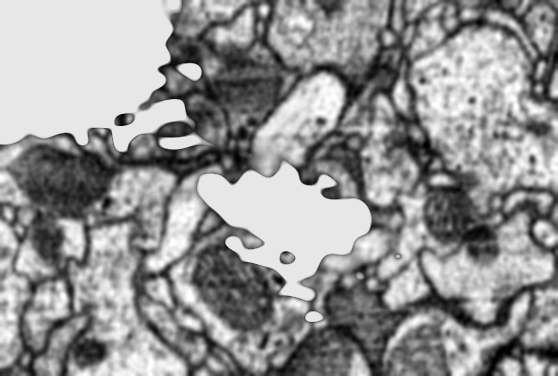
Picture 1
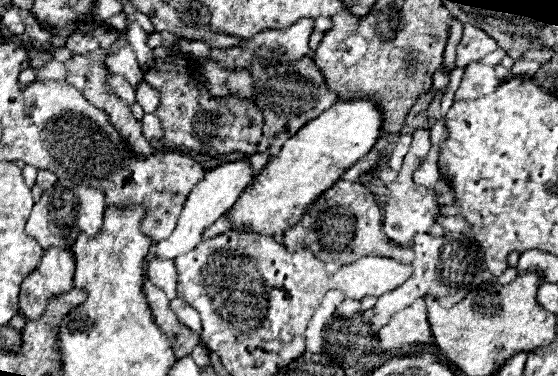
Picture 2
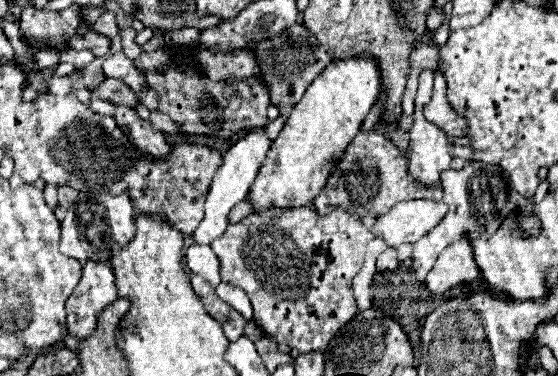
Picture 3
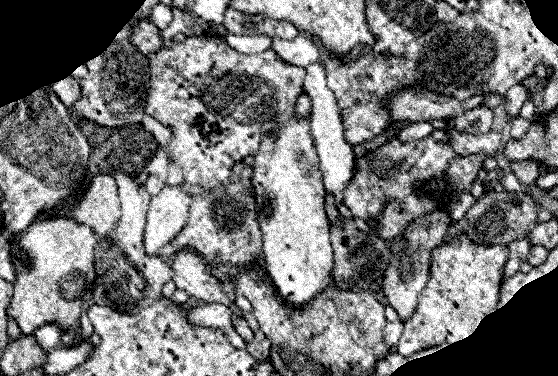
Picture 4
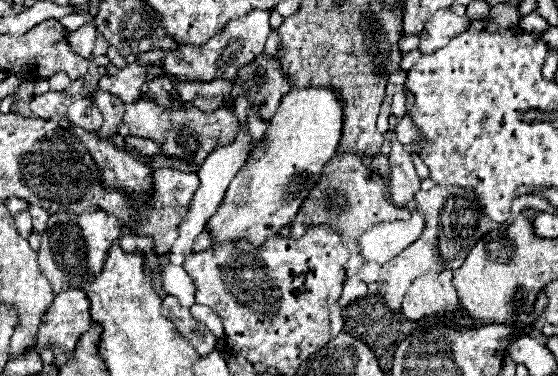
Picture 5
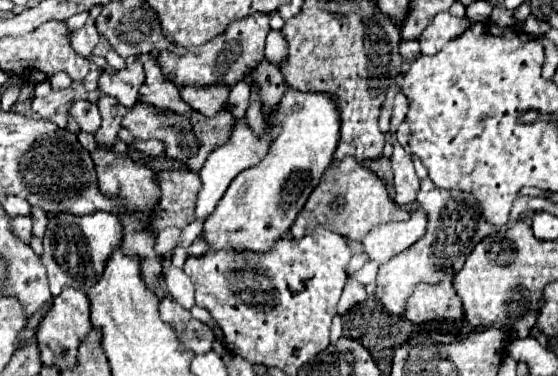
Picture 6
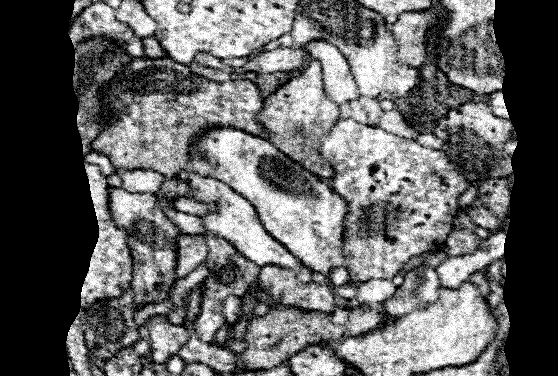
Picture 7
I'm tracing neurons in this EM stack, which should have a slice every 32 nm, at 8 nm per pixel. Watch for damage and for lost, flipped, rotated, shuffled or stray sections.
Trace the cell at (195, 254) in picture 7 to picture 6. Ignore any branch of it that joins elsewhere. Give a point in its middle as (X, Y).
(209, 102)

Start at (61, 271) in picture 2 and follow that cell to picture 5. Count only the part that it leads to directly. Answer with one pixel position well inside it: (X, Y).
(68, 318)

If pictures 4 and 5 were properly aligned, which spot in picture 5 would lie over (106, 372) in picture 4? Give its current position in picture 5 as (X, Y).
(530, 159)

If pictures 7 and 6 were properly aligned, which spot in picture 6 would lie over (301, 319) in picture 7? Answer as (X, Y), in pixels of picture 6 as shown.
(149, 218)

